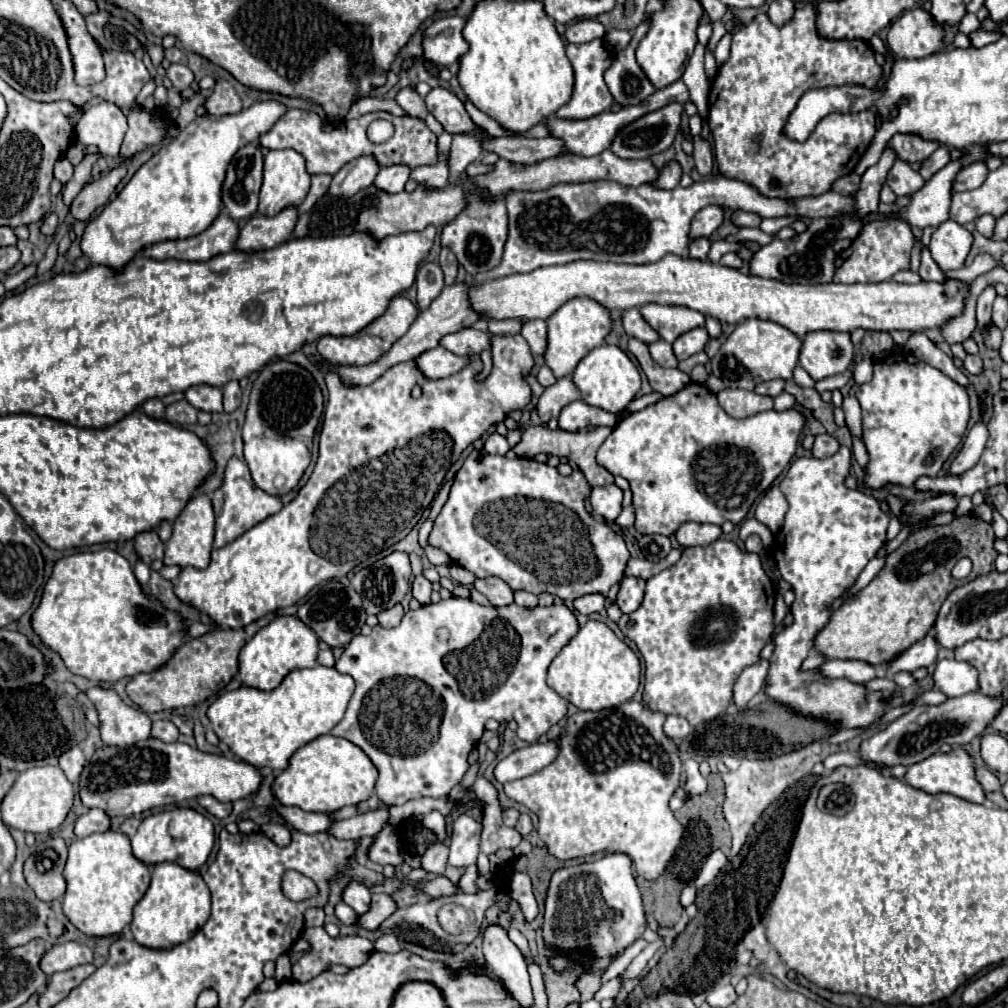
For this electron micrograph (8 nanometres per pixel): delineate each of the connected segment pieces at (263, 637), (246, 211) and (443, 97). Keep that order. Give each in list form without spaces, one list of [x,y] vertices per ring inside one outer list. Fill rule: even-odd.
[[[277,616],[263,626],[251,640],[245,642],[239,654],[239,678],[245,686],[257,690],[273,690],[281,680],[297,668],[311,668],[317,664],[319,640],[297,616]]]
[[[247,144],[233,156],[221,188],[223,208],[233,220],[251,218],[257,212],[261,178],[263,152],[259,144]]]
[[[433,88],[427,94],[425,104],[427,104],[429,114],[433,114],[449,134],[461,134],[461,132],[479,134],[477,126],[465,112],[463,102],[453,92],[449,92],[445,88]]]

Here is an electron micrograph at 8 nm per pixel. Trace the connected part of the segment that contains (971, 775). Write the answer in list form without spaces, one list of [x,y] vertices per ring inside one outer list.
[[[953,750],[949,754],[933,754],[927,760],[921,760],[917,764],[911,764],[905,772],[905,782],[917,790],[923,790],[927,794],[939,794],[939,792],[947,792],[953,796],[959,796],[967,802],[975,802],[975,804],[983,804],[985,802],[985,792],[981,788],[981,784],[975,780],[975,772],[973,772],[973,760],[969,758],[969,754],[965,750]]]

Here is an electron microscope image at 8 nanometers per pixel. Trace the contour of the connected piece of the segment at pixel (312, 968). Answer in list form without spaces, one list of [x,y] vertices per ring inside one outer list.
[[[305,928],[303,938],[311,944],[311,950],[293,964],[293,980],[299,982],[313,980],[319,972],[329,970],[331,964],[359,966],[375,950],[363,936],[331,938],[323,928]]]

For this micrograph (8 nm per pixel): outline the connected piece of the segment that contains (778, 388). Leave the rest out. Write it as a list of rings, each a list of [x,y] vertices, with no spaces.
[[[769,380],[769,382],[759,384],[759,386],[755,388],[755,394],[763,394],[763,396],[771,396],[771,398],[775,398],[777,394],[783,392],[783,386],[785,386],[783,380]]]

